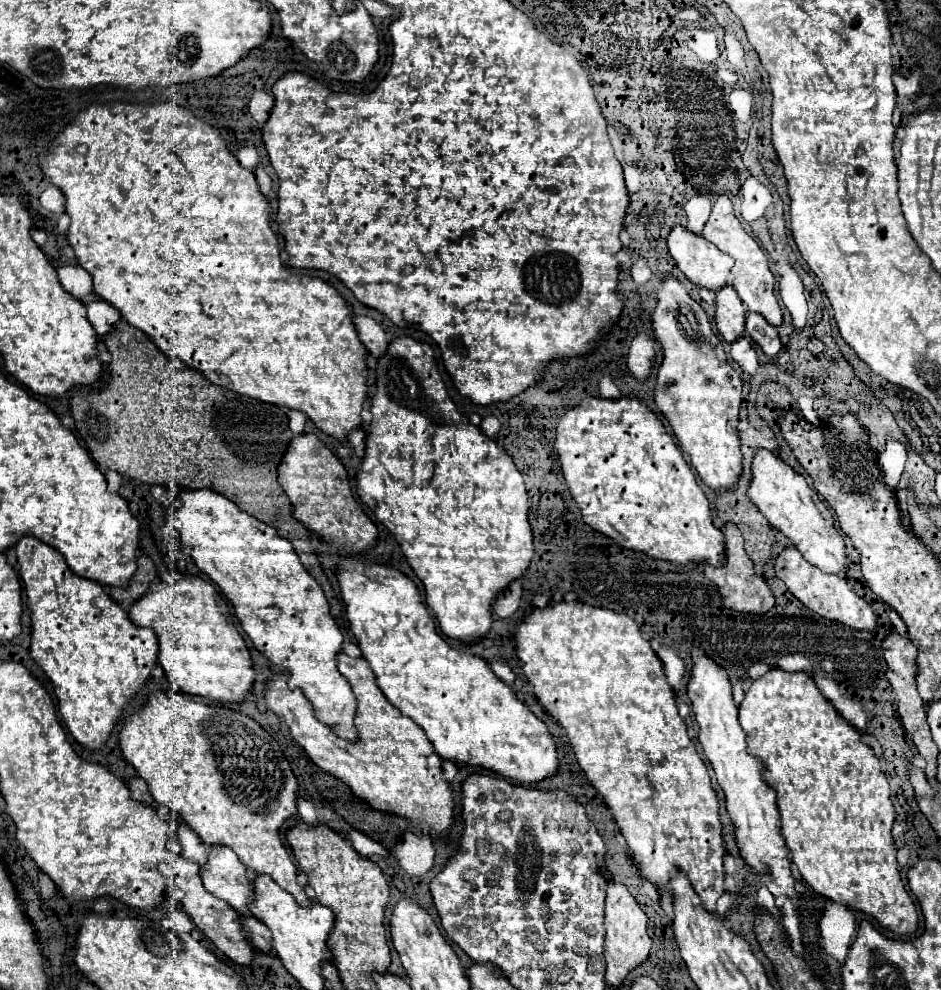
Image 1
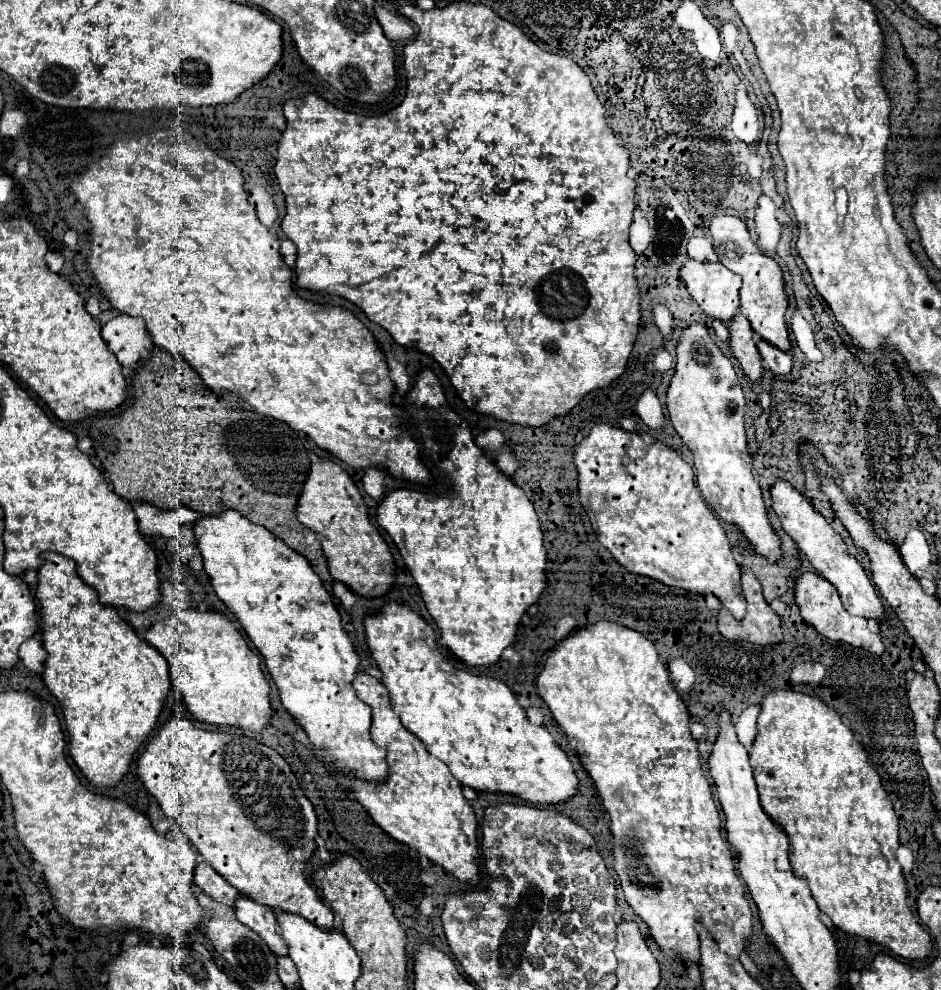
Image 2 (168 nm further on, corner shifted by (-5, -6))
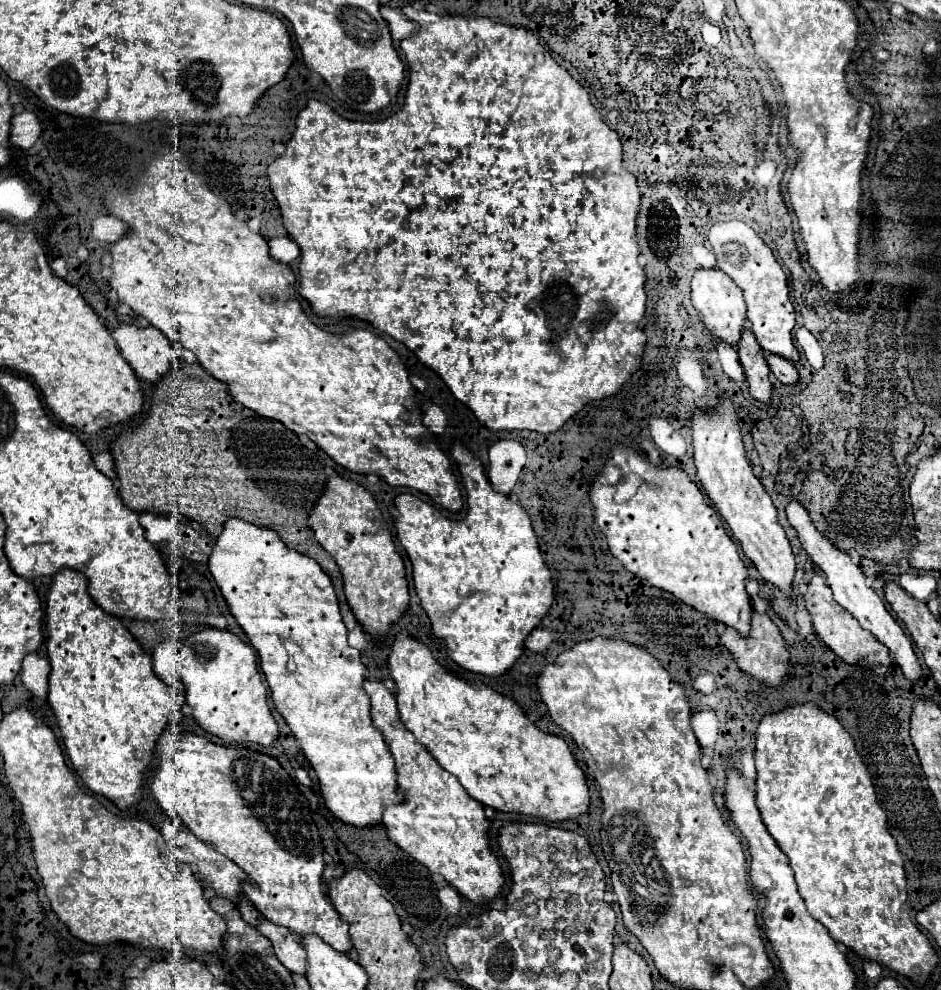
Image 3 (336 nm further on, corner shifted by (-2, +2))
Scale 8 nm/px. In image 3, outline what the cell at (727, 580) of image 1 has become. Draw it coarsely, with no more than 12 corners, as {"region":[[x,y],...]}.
{"region":[[752,610],[750,632],[724,628],[740,670],[780,686],[788,648],[772,618]]}

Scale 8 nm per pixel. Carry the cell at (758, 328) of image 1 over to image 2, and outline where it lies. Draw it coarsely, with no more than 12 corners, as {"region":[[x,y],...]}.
{"region":[[765,340],[757,348],[765,370],[787,376],[791,356],[773,348]]}

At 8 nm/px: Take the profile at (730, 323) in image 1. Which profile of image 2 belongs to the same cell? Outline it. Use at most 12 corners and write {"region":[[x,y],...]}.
{"region":[[739,312],[729,324],[729,346],[751,382],[763,364],[749,320]]}

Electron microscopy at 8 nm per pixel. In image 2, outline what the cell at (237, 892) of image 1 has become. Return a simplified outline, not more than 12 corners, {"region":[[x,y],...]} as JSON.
{"region":[[245,896],[237,920],[255,930],[277,956],[287,956],[275,912]]}

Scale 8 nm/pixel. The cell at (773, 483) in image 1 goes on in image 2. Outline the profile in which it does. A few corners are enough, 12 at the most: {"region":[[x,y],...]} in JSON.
{"region":[[789,482],[773,510],[849,614],[885,622],[883,602],[841,536]]}

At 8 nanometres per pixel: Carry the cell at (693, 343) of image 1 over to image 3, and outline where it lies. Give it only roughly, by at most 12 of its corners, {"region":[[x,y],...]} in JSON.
{"region":[[734,402],[686,420],[698,480],[762,580],[794,554],[746,458]]}

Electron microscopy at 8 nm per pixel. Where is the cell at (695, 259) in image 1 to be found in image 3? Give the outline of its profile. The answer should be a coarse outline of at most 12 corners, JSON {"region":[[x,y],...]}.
{"region":[[698,268],[692,304],[716,338],[736,346],[744,296],[720,268]]}

